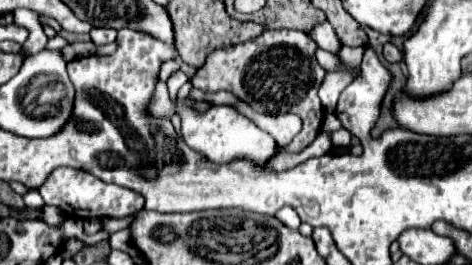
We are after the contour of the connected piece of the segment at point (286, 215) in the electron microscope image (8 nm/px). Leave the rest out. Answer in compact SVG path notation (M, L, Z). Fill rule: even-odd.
M280 210L280 212L276 212L276 218L280 218L280 222L284 226L288 226L290 230L298 230L300 224L302 224L300 216L294 210Z

